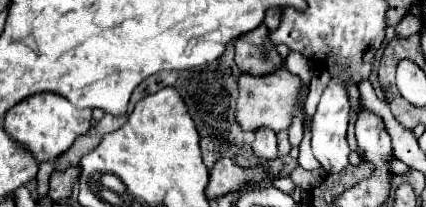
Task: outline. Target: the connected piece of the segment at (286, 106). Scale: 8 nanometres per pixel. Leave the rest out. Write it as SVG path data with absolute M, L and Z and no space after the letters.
M277 70L269 76L251 76L251 74L241 74L239 78L239 100L237 100L237 122L243 126L243 130L257 130L261 126L273 128L275 132L287 130L291 126L291 120L295 112L301 114L305 130L309 128L307 112L305 112L305 102L299 102L303 90L303 82L295 74L287 74L287 70Z

